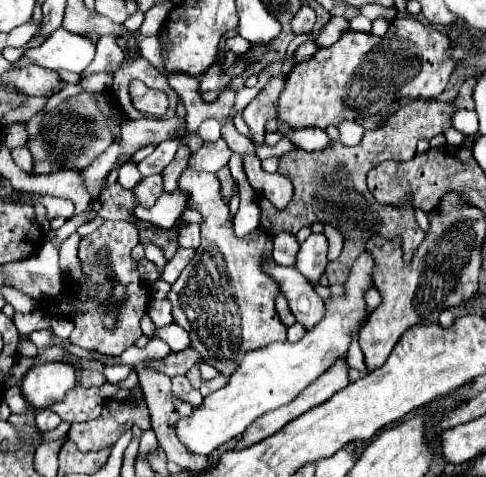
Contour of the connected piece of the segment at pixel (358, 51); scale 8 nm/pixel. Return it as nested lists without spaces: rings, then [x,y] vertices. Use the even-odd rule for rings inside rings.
[[[397,17],[391,21],[385,37],[375,37],[371,33],[345,31],[337,43],[331,47],[321,47],[311,59],[297,63],[291,73],[285,77],[285,87],[277,99],[277,119],[287,123],[291,129],[319,127],[327,129],[329,125],[337,127],[343,121],[363,121],[381,113],[383,107],[389,107],[401,97],[423,97],[431,99],[443,93],[449,83],[449,77],[457,63],[447,57],[451,49],[451,39],[437,29],[419,23],[413,17]]]

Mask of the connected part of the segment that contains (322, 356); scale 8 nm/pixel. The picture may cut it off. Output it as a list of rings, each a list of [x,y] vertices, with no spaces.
[[[363,251],[355,261],[349,279],[343,285],[345,293],[325,299],[325,317],[315,325],[315,329],[307,331],[295,343],[281,341],[247,353],[247,357],[243,357],[239,369],[229,377],[229,383],[223,389],[207,395],[203,399],[203,405],[195,409],[191,417],[177,421],[175,431],[179,439],[187,445],[187,449],[197,455],[209,455],[215,447],[241,435],[263,413],[291,403],[335,361],[343,359],[351,345],[351,335],[359,331],[369,319],[365,293],[373,287],[373,269],[373,253]]]

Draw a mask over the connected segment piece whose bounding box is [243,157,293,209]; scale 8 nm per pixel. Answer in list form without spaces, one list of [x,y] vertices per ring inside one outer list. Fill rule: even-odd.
[[[245,157],[245,171],[259,197],[267,197],[277,209],[285,209],[293,199],[293,183],[281,173],[265,173],[259,157]]]

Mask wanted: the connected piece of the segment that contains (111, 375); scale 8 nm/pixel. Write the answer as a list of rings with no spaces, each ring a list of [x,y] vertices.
[[[129,365],[105,366],[103,372],[109,383],[118,384],[128,377],[132,369]]]

